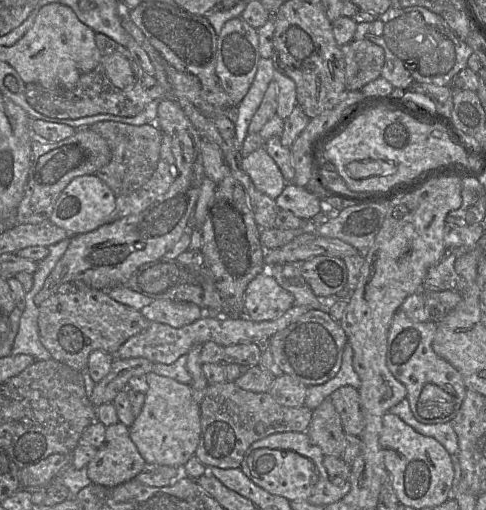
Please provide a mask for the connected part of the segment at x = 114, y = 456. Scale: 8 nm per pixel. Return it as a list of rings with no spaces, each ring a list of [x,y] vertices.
[[[118,422],[106,427],[103,444],[97,449],[94,458],[86,466],[87,476],[93,484],[113,487],[135,478],[145,463],[130,438],[129,428]]]

